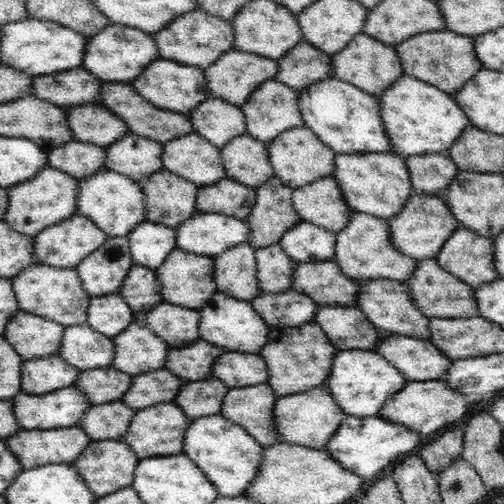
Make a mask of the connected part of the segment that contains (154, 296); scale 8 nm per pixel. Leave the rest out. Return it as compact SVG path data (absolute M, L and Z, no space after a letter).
M134 265L128 269L118 293L129 304L132 311L147 311L155 304L164 301L156 279L153 269Z

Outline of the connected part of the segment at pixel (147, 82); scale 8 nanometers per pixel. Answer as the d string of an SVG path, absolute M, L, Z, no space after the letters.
M154 60L150 62L144 72L140 72L138 78L130 83L132 89L144 98L144 101L152 104L156 108L170 110L176 113L189 114L191 110L198 104L202 104L204 100L212 98L210 89L206 85L206 76L204 76L204 68L194 67L186 64L174 62L172 60Z

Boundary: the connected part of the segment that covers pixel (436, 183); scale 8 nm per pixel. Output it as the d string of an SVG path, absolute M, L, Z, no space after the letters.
M445 152L407 156L405 163L414 193L422 195L441 196L460 172Z

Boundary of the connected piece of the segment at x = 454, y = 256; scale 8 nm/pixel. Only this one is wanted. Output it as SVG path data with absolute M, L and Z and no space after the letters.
M465 226L452 232L435 259L446 272L472 287L500 279L494 266L491 237L480 236Z

